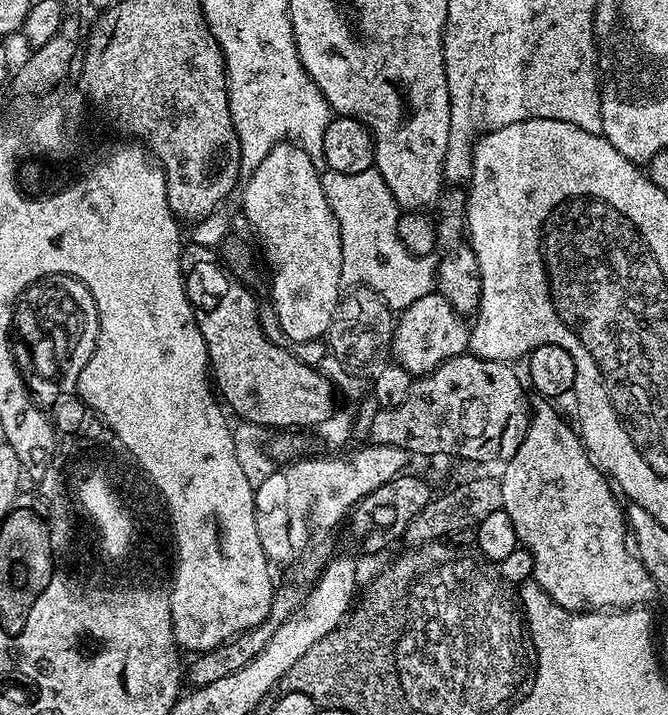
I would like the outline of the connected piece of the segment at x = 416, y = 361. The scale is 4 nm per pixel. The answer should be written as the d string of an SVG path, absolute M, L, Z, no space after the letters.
M434 290L430 294L418 298L418 302L403 309L395 317L390 347L391 359L410 372L413 377L419 378L428 372L433 372L442 362L455 356L465 355L470 328L467 323L464 325L464 320L465 317L457 312L455 306L445 296L441 296L439 291Z

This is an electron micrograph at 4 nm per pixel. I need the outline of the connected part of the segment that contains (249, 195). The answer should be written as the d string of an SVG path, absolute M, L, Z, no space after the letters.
M295 142L275 144L270 150L270 154L266 154L266 158L262 158L262 162L258 162L258 166L251 169L249 176L252 177L248 181L246 181L247 179L243 181L243 184L245 183L244 216L248 219L249 226L256 231L257 238L264 243L264 256L268 259L269 266L272 267L272 308L276 311L276 324L284 331L285 338L283 337L283 339L285 341L293 340L293 345L296 346L311 344L327 337L328 328L338 316L336 307L340 304L340 284L342 285L344 280L344 275L342 274L342 238L340 237L338 218L334 216L334 210L330 208L321 173L319 171L316 173L316 163L317 161L308 155L308 151Z

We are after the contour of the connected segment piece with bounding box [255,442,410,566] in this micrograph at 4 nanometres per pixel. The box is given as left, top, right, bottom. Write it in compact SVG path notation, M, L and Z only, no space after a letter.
M371 442L365 444L365 448L356 448L353 452L341 451L341 456L309 455L285 463L255 490L258 538L273 565L295 565L315 532L330 531L343 516L345 519L351 513L361 498L378 490L378 486L389 484L407 469L404 467L410 456L403 448Z

